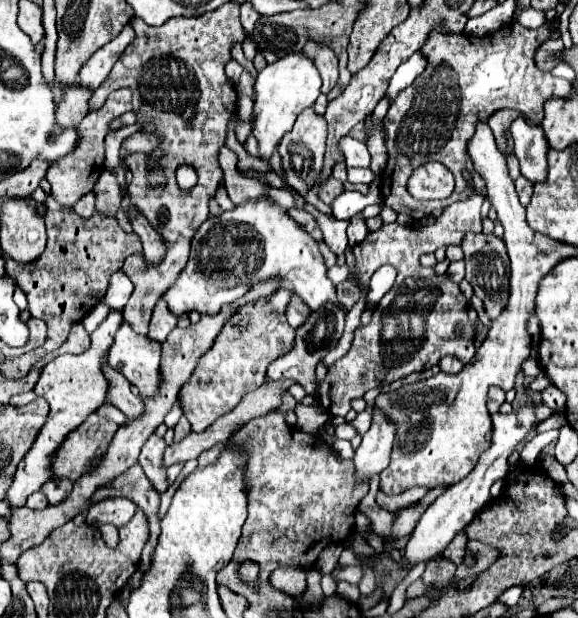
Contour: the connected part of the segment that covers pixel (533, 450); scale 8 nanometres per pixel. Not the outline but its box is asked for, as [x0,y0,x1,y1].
[520,429,559,465]

